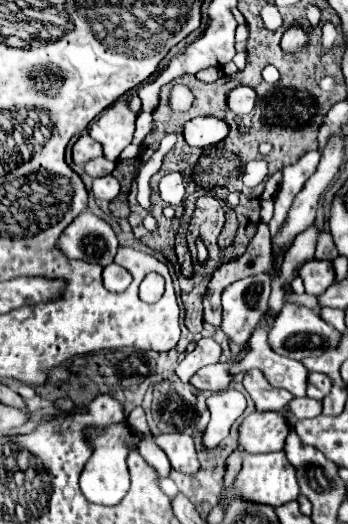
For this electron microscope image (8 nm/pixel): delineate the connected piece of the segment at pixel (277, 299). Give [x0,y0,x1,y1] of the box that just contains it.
[264,226,320,326]

